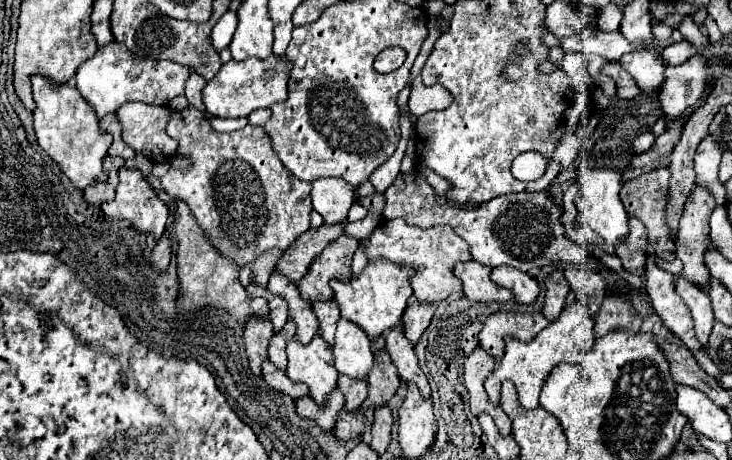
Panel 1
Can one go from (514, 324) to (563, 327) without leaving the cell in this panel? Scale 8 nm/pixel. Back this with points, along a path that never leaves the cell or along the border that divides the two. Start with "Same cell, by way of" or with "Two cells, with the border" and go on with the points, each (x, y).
Two cells, with the border (496, 362), (501, 361), (503, 358), (504, 340), (507, 337), (529, 343), (545, 327), (548, 327), (549, 323)

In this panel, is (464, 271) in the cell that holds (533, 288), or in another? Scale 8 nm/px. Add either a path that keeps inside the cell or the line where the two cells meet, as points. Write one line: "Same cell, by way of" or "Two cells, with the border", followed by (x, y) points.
Two cells, with the border (492, 268), (491, 281), (500, 288), (508, 289), (508, 292), (511, 292), (512, 296), (514, 296), (514, 301)

